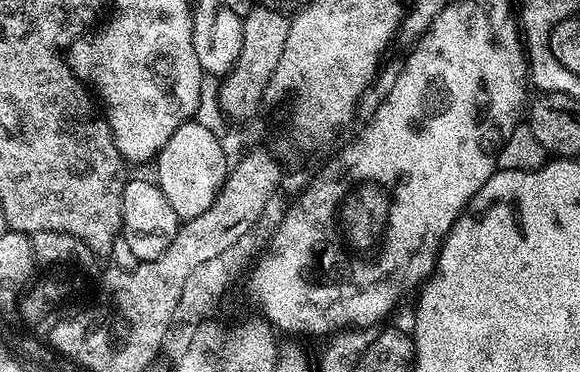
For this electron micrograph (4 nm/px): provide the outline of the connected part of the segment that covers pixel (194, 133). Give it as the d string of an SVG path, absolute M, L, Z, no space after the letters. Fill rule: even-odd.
M189 121L177 129L170 141L166 141L166 145L154 160L155 182L160 184L162 193L166 193L166 201L170 201L174 213L178 213L181 221L206 213L206 209L214 205L214 197L218 197L226 181L230 170L230 158L228 159L220 142L221 136L206 129L206 125Z

